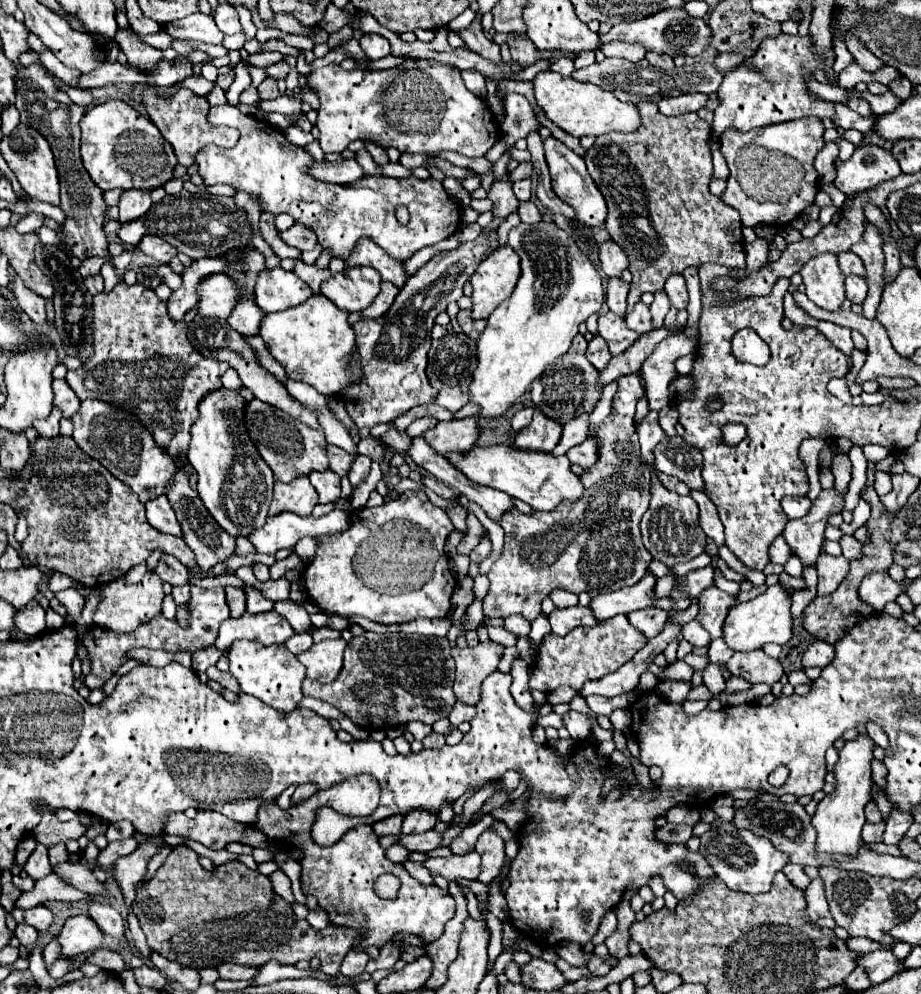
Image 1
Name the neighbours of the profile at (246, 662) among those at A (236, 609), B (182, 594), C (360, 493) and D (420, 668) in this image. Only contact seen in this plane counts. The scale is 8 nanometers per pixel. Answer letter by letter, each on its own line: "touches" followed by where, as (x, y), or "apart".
A: apart
B: apart
C: apart
D: touches (301, 687)

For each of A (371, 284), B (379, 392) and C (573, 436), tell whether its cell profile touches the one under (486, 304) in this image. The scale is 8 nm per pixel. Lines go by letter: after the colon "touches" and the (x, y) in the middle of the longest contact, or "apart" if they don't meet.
A: apart
B: touches (482, 261)
C: apart

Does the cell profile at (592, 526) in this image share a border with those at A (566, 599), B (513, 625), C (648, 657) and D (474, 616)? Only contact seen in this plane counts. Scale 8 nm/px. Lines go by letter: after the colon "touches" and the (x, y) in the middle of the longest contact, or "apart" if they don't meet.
A: touches (562, 590)
B: touches (518, 614)
C: apart
D: touches (482, 608)

